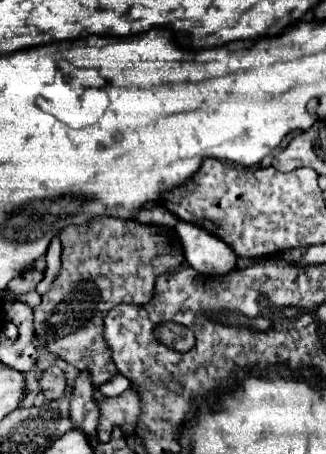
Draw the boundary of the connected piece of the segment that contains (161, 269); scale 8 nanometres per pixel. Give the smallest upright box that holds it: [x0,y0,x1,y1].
[34,216,184,388]

